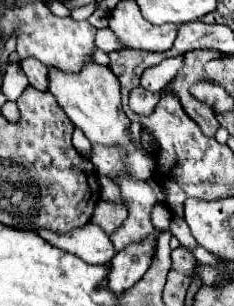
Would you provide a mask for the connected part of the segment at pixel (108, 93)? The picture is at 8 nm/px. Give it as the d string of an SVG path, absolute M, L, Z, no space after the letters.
M94 60L82 64L80 72L64 72L60 68L48 66L48 76L50 76L48 90L54 94L56 102L62 106L62 110L68 114L68 118L74 122L74 126L80 128L92 144L124 146L128 150L128 158L126 158L128 172L140 180L142 178L146 180L152 176L154 160L146 150L136 148L130 142L130 132L128 132L130 120L120 106L120 82L108 66L96 64Z

